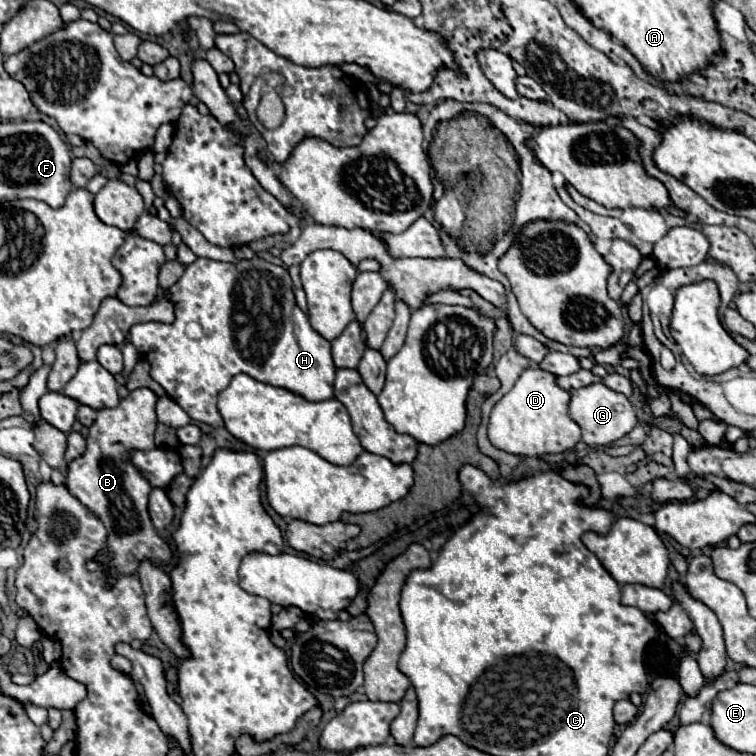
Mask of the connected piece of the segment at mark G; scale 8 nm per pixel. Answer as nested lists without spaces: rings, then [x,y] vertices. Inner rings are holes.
[[[594,383],[582,389],[572,389],[570,395],[572,399],[570,399],[568,415],[582,429],[582,441],[588,445],[610,445],[616,439],[624,437],[628,431],[632,431],[634,425],[638,423],[630,399],[622,393],[608,389],[602,383]]]

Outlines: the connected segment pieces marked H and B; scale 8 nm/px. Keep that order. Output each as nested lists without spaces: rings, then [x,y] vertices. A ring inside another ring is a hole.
[[[260,257],[242,259],[238,263],[196,259],[192,265],[186,265],[184,275],[168,291],[170,299],[176,303],[174,323],[138,323],[130,331],[130,343],[138,349],[142,359],[152,365],[150,375],[154,377],[154,381],[158,381],[166,389],[168,397],[172,397],[194,421],[222,427],[224,423],[216,409],[218,391],[224,389],[234,375],[246,371],[250,377],[262,383],[290,389],[292,393],[298,393],[308,401],[326,401],[334,397],[332,385],[336,367],[330,355],[330,341],[326,341],[312,329],[308,317],[296,305],[292,279],[284,267]],[[190,321],[200,323],[204,331],[200,339],[190,339],[186,335],[184,329]]]
[[[134,389],[112,409],[98,409],[94,425],[86,437],[88,449],[80,459],[68,463],[66,487],[68,491],[92,513],[100,517],[108,531],[106,561],[88,561],[90,571],[106,573],[106,587],[116,583],[116,575],[134,575],[142,561],[150,561],[156,567],[172,565],[172,549],[156,533],[148,515],[150,483],[130,465],[132,449],[152,449],[156,429],[156,393],[150,389]]]

